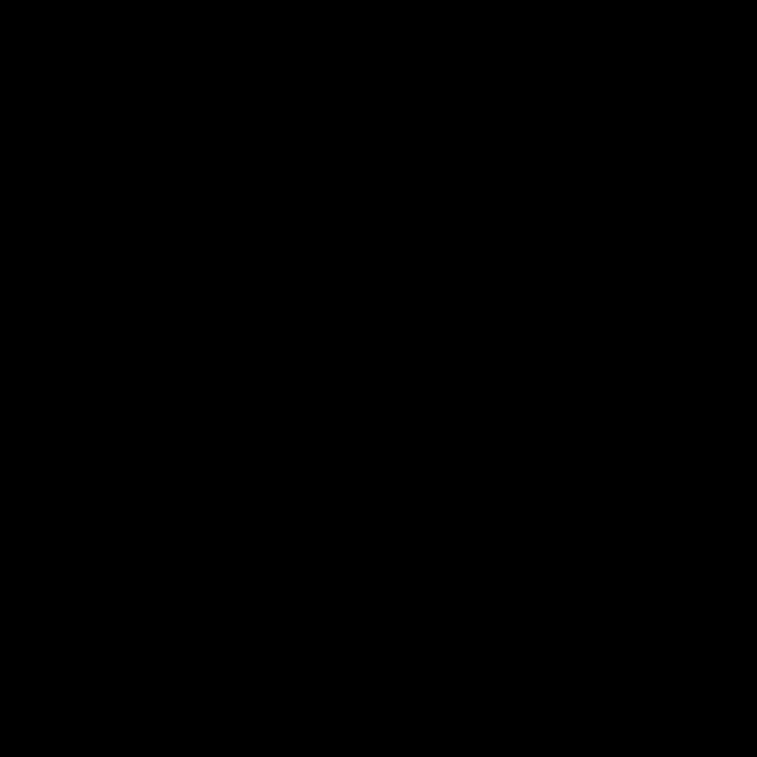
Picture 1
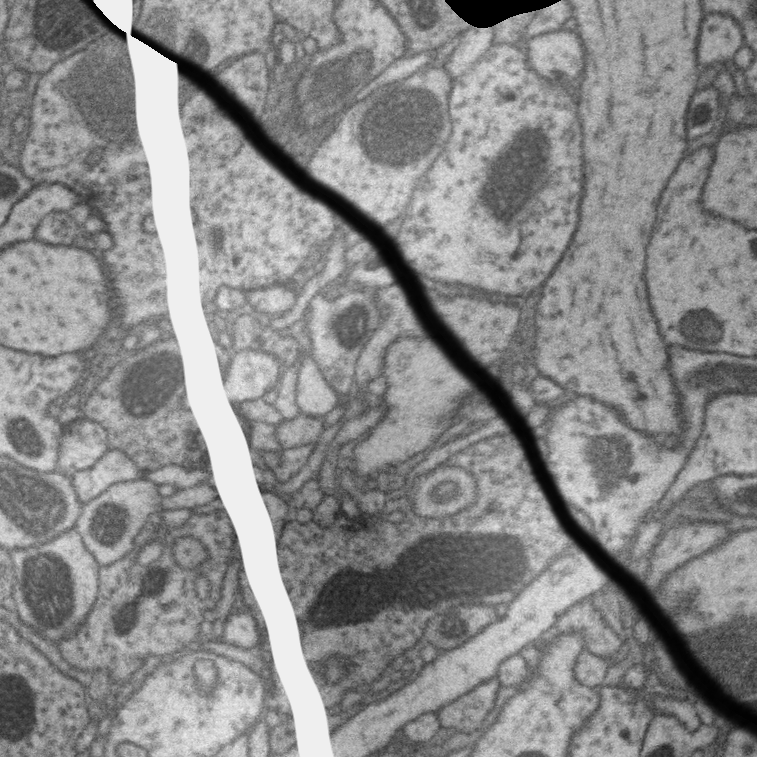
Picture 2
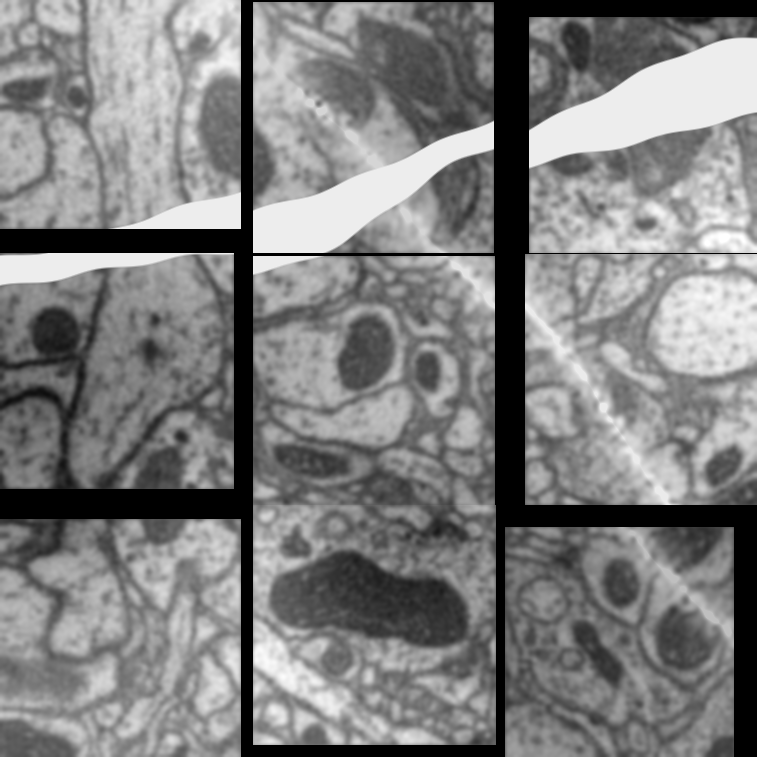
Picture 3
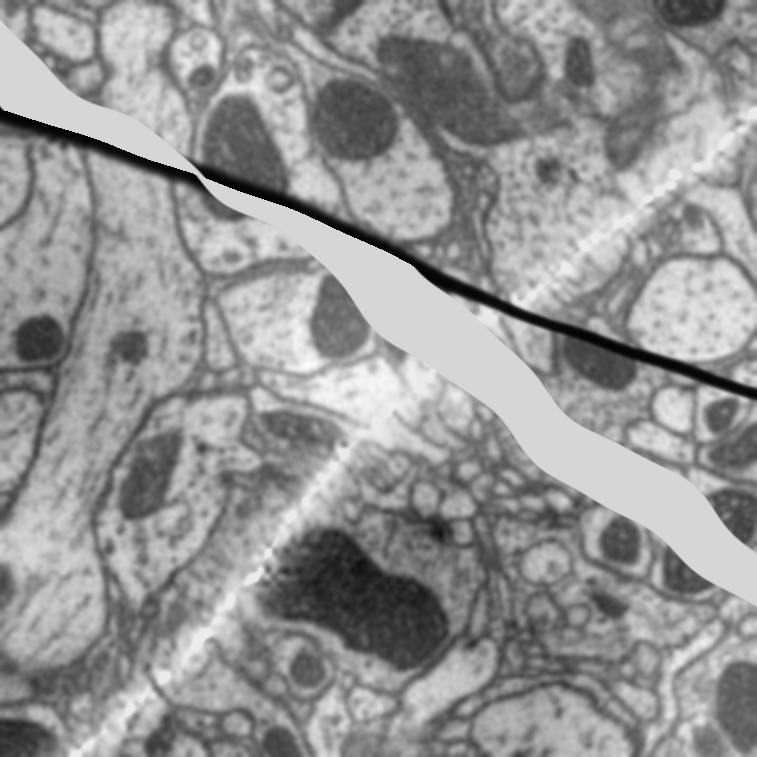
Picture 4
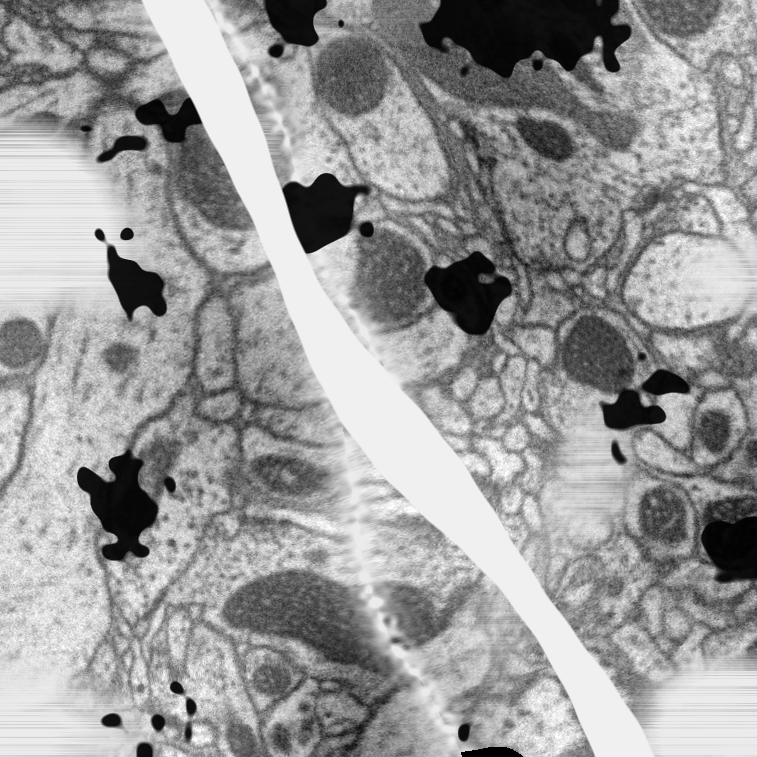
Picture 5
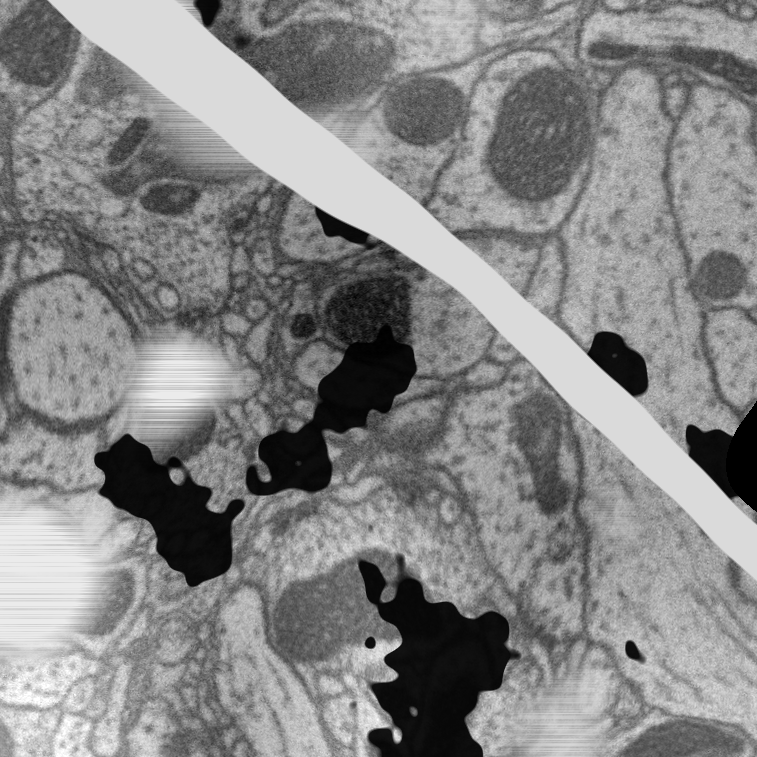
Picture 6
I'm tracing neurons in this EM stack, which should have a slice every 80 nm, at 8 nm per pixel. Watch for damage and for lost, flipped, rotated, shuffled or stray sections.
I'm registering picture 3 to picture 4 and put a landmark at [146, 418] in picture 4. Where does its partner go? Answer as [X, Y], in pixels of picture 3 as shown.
[164, 424]

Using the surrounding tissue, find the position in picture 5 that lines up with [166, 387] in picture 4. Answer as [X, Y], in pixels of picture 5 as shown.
[151, 407]

